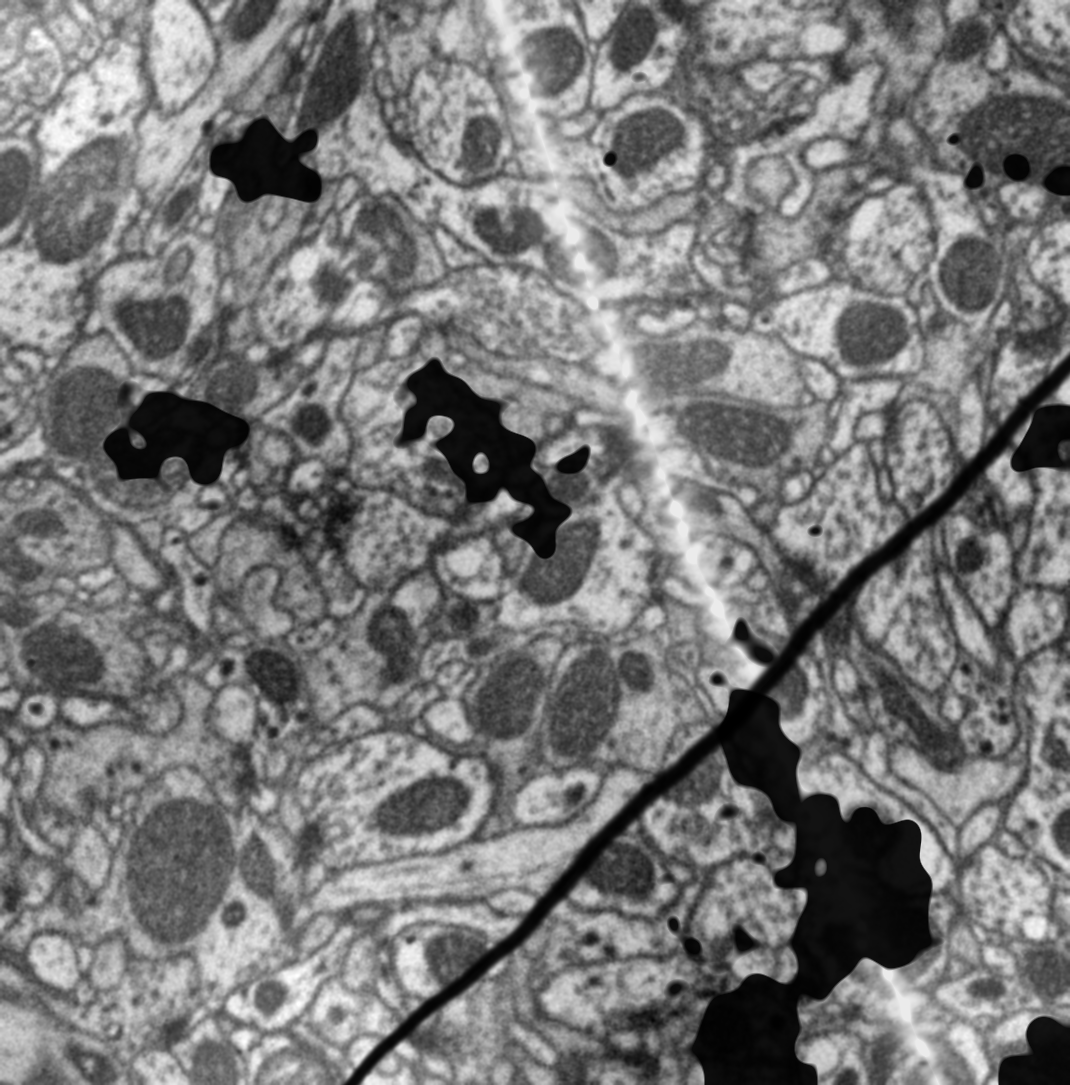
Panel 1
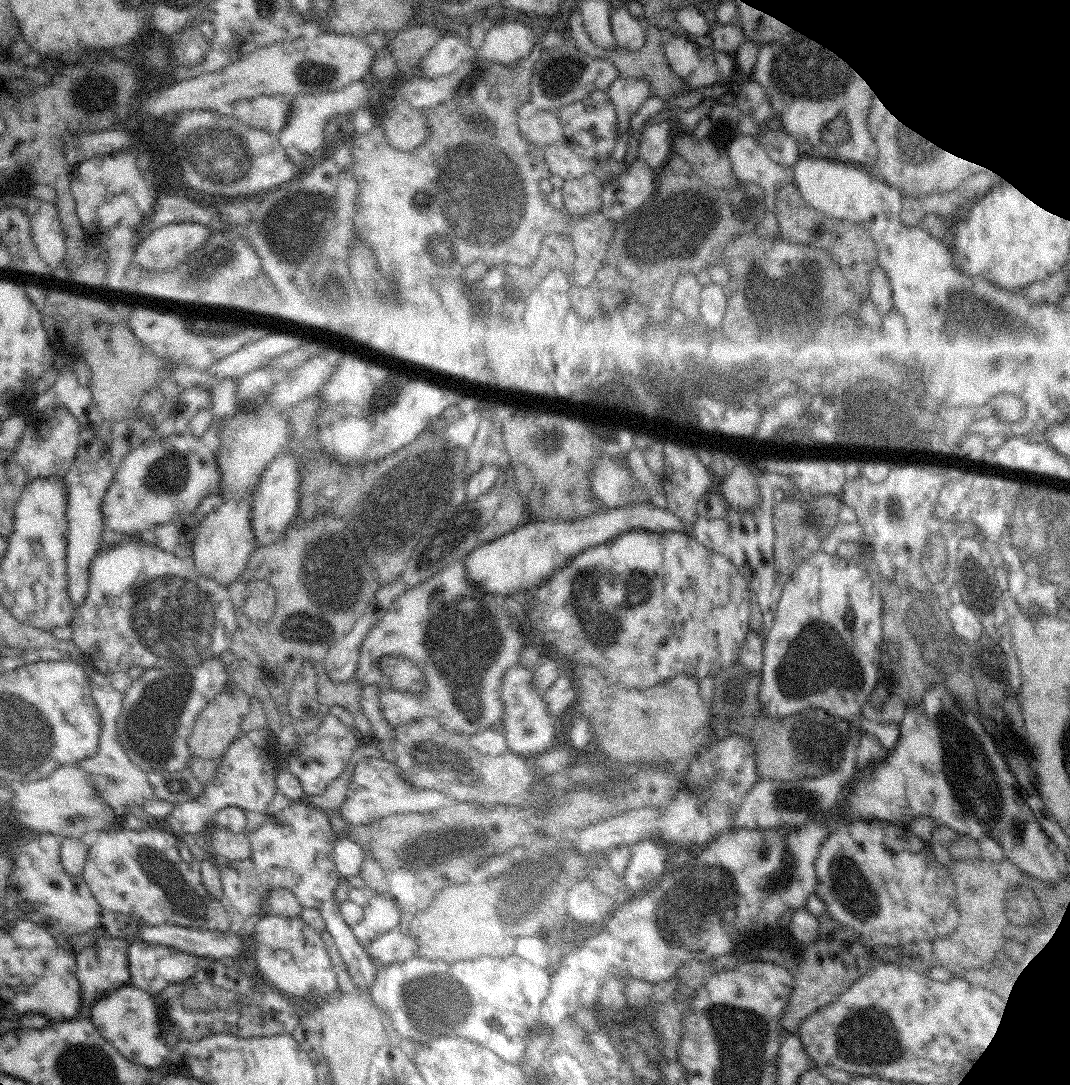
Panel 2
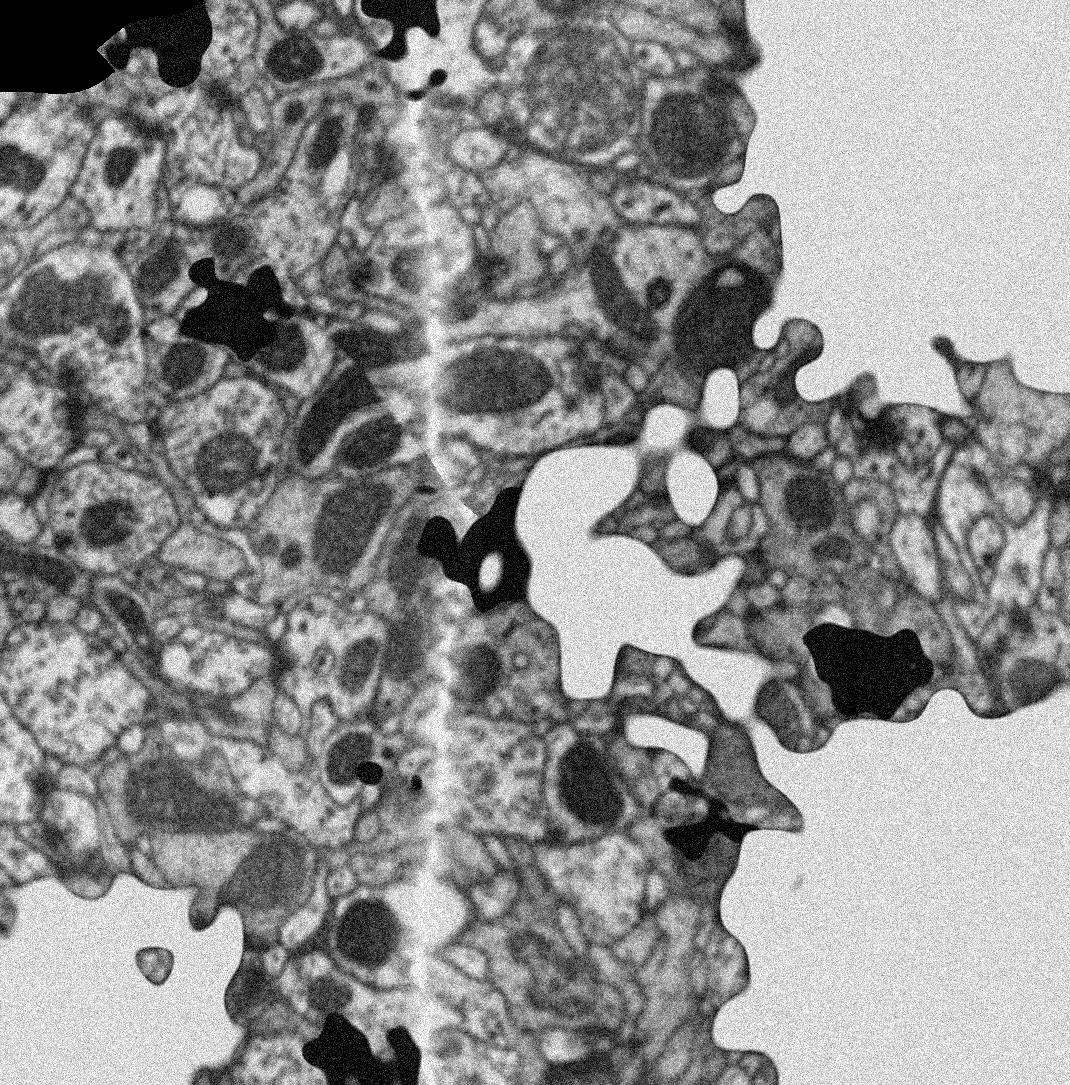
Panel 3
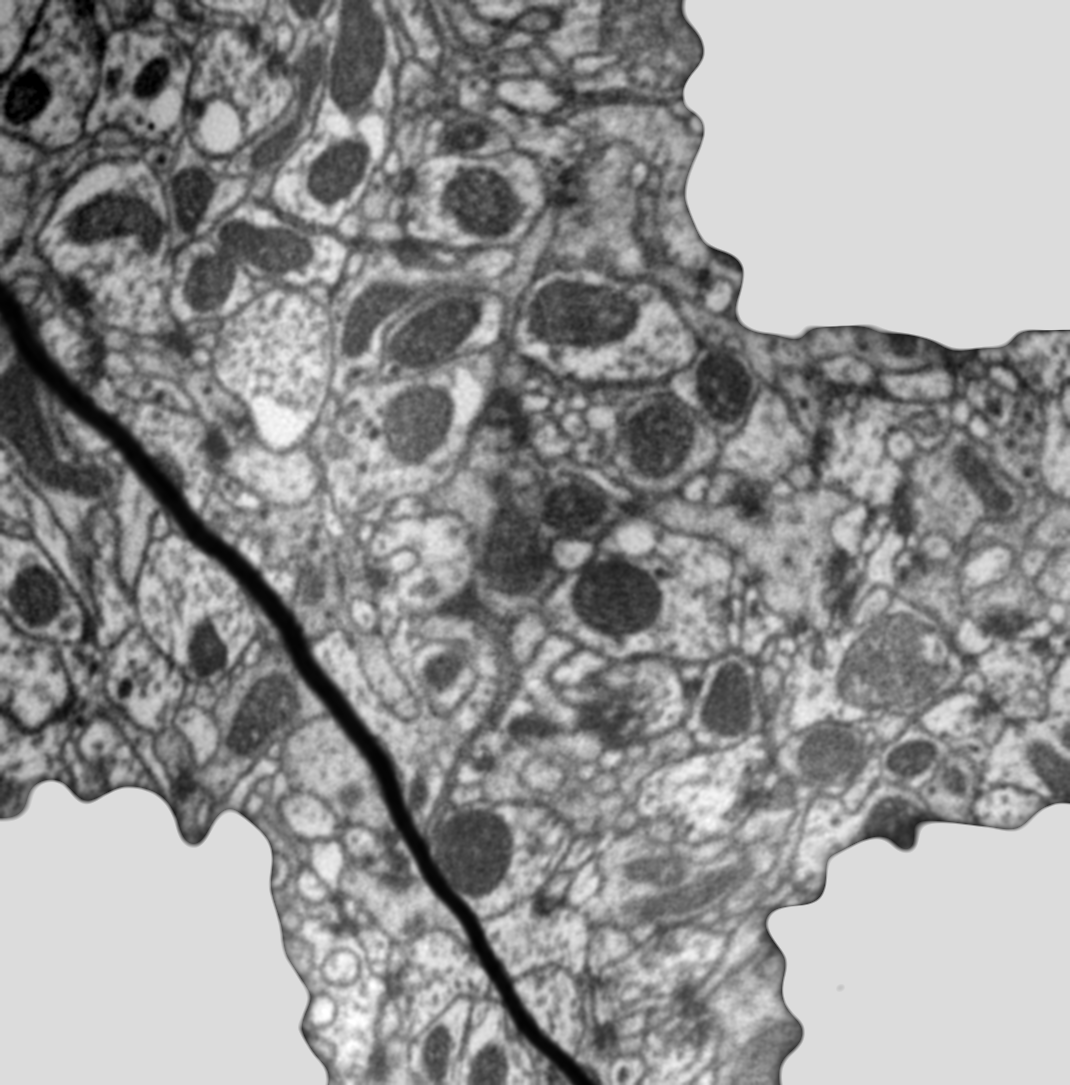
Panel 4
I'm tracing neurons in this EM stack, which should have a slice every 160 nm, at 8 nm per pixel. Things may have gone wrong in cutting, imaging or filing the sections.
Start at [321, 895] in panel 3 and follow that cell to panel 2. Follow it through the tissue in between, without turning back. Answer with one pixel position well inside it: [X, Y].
[650, 860]

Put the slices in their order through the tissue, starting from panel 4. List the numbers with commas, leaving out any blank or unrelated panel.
4, 3, 1, 2

